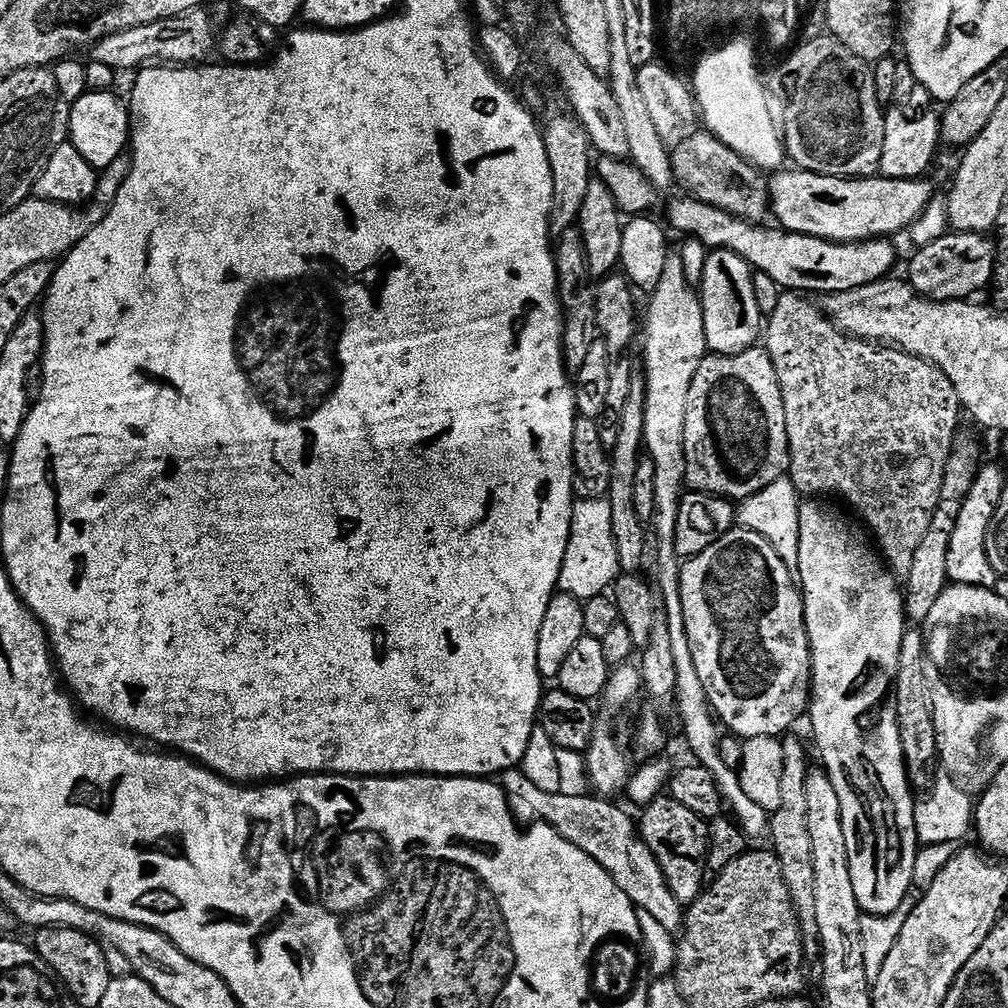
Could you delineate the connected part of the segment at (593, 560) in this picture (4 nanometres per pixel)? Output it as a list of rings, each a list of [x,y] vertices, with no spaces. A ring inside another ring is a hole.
[[[576,500],[572,505],[570,542],[560,571],[559,591],[581,602],[603,596],[615,585],[621,575],[618,546],[614,546],[614,525],[610,519],[610,502],[602,500]]]

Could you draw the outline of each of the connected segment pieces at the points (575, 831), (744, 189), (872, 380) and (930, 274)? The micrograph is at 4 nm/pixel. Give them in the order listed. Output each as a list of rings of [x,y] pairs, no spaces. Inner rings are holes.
[[[519,767],[509,768],[503,773],[502,787],[505,793],[513,797],[520,796],[521,802],[526,807],[533,808],[543,823],[558,830],[558,834],[562,834],[566,842],[590,854],[590,858],[594,858],[594,862],[598,862],[598,866],[602,866],[602,870],[610,874],[618,890],[622,890],[622,894],[626,894],[626,898],[630,898],[630,902],[639,911],[656,918],[671,933],[675,933],[683,925],[685,909],[674,898],[654,854],[646,846],[646,842],[641,840],[637,821],[631,820],[616,802],[596,794],[564,796],[563,791],[546,794],[538,790],[534,782],[527,780]]]
[[[695,132],[688,141],[671,149],[670,155],[673,181],[686,191],[683,193],[757,226],[765,225],[771,219],[769,183],[763,180],[761,171],[711,132]]]
[[[785,291],[778,310],[766,320],[766,351],[774,362],[786,406],[790,479],[797,492],[809,492],[809,497],[824,498],[827,492],[841,496],[861,516],[885,565],[897,577],[907,577],[940,501],[946,462],[961,427],[960,399],[950,378],[935,364],[888,346],[878,350],[875,343],[846,335],[808,300]]]
[[[954,232],[938,238],[938,242],[930,242],[930,246],[922,246],[913,251],[912,261],[908,264],[907,283],[920,296],[927,300],[934,300],[937,304],[951,300],[967,300],[975,297],[975,292],[980,292],[984,287],[991,285],[996,270],[996,246],[987,235],[979,232]]]

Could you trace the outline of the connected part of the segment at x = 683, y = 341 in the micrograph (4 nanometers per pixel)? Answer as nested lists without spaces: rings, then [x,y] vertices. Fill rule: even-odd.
[[[669,255],[665,264],[665,272],[655,288],[650,292],[652,301],[648,304],[648,313],[642,316],[642,348],[644,344],[644,405],[646,406],[646,430],[644,431],[644,447],[647,459],[654,462],[654,498],[656,499],[656,518],[654,529],[654,560],[656,556],[656,582],[659,599],[662,601],[662,618],[668,627],[670,634],[670,647],[674,653],[674,671],[678,674],[678,686],[676,687],[676,708],[680,712],[680,718],[684,722],[684,736],[688,739],[688,748],[696,755],[695,763],[710,772],[720,789],[720,795],[726,801],[727,807],[732,807],[736,815],[735,823],[745,836],[767,837],[770,832],[770,814],[758,806],[742,790],[740,777],[730,767],[720,753],[722,728],[714,715],[712,707],[706,698],[706,686],[702,686],[702,678],[698,678],[698,670],[694,667],[694,654],[690,654],[690,638],[686,634],[686,618],[682,614],[682,594],[680,593],[680,569],[682,561],[674,546],[674,530],[678,526],[678,510],[680,498],[685,495],[686,485],[686,454],[684,453],[684,435],[686,434],[686,402],[690,398],[690,386],[694,382],[694,374],[704,365],[704,357],[709,355],[710,349],[706,342],[706,330],[704,329],[704,311],[700,305],[700,297],[694,291],[693,285],[686,282],[686,274],[682,270],[682,262],[679,255]]]

